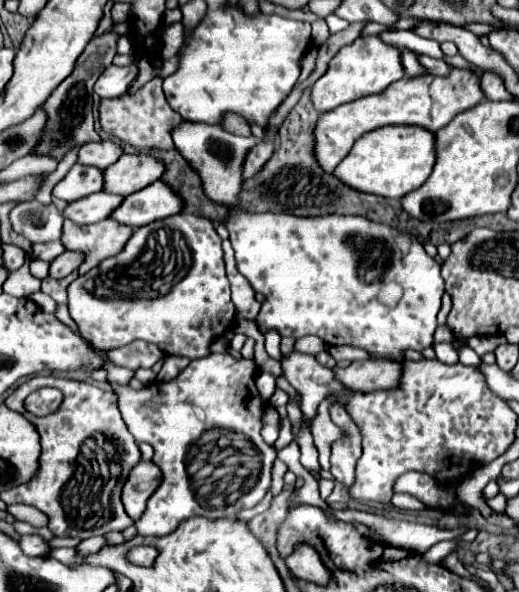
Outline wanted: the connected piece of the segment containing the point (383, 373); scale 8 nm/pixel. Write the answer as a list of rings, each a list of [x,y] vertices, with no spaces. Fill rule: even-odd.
[[[363,360],[351,362],[347,368],[335,368],[335,378],[349,392],[393,390],[401,380],[401,362],[391,360]]]

